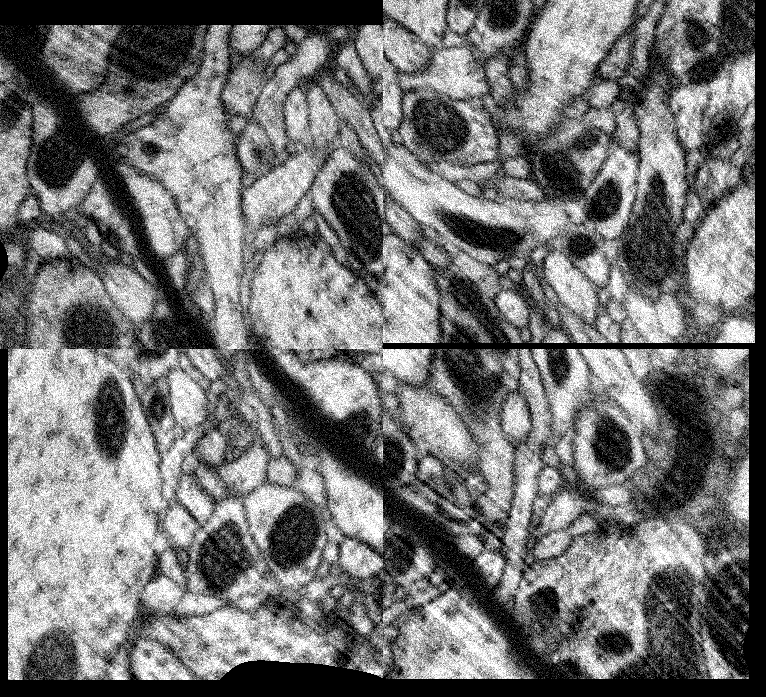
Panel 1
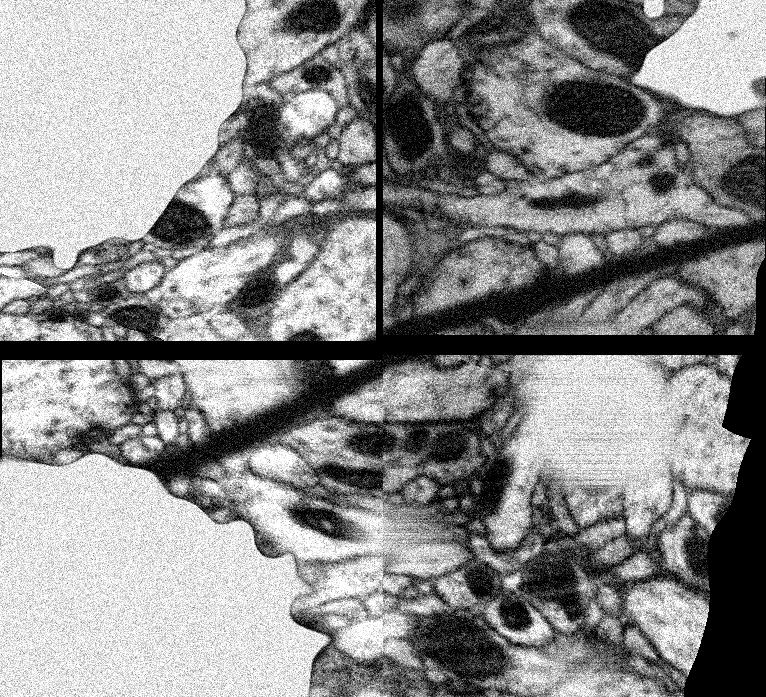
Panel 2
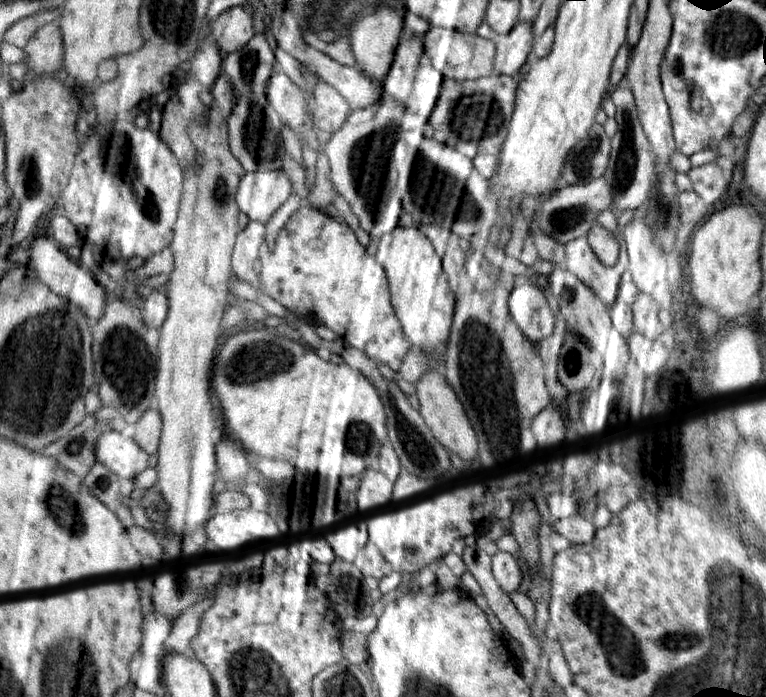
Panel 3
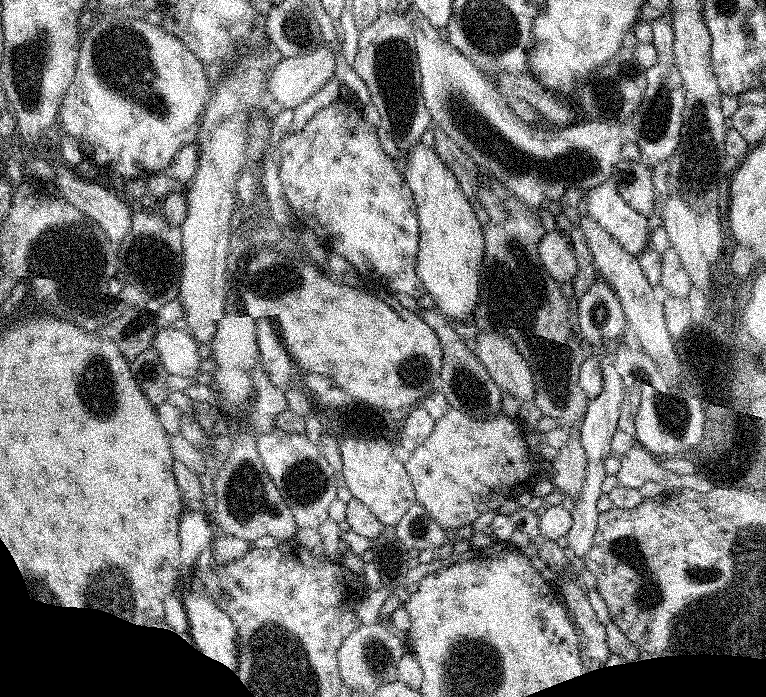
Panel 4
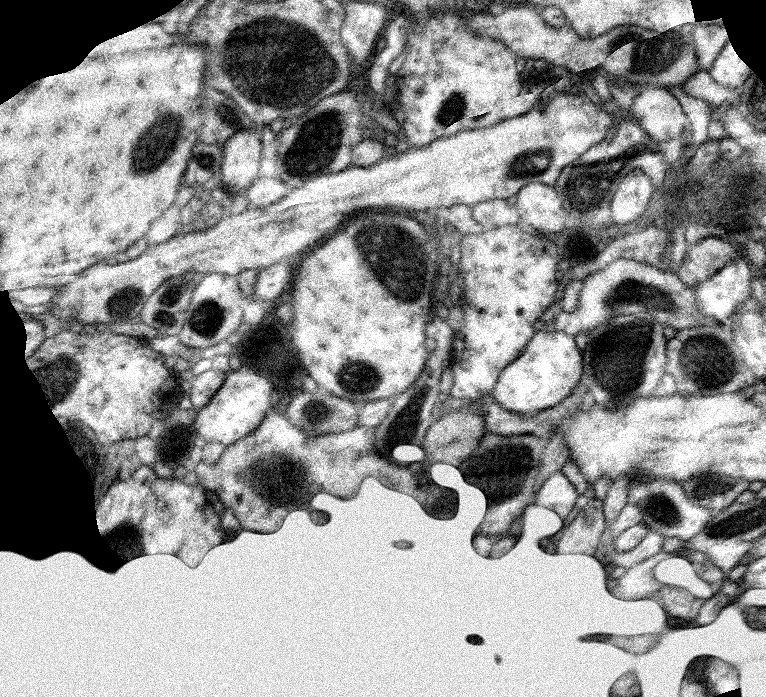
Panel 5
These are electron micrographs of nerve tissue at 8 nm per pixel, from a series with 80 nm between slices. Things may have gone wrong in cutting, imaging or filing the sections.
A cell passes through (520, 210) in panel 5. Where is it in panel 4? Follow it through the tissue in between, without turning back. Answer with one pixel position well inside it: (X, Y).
(295, 80)

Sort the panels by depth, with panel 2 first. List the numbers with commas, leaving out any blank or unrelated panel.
2, 1, 4, 3, 5

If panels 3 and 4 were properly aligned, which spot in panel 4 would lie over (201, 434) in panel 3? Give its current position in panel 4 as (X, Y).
(248, 346)

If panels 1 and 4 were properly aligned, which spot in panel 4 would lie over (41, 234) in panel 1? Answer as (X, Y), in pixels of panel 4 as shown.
(19, 157)

